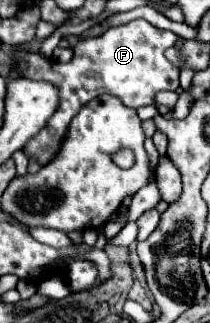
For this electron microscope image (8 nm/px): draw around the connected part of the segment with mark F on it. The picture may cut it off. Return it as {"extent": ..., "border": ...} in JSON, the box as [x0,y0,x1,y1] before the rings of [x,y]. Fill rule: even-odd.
{"extent":[23,19,179,165],"border":[[[137,19],[121,27],[107,29],[103,35],[85,37],[75,45],[75,55],[69,63],[57,63],[53,59],[45,59],[39,53],[23,55],[27,61],[25,75],[29,79],[47,79],[55,83],[61,91],[59,111],[51,117],[51,123],[43,127],[43,133],[35,135],[31,143],[27,143],[27,155],[37,157],[41,165],[49,163],[57,153],[57,147],[71,123],[71,119],[79,113],[79,107],[89,103],[101,93],[117,95],[127,107],[139,109],[143,105],[153,105],[155,95],[159,91],[177,91],[179,89],[179,69],[165,57],[165,51],[173,47],[177,35],[171,31],[163,31],[153,27],[151,23]],[[97,73],[99,83],[87,83],[85,75]]]}

